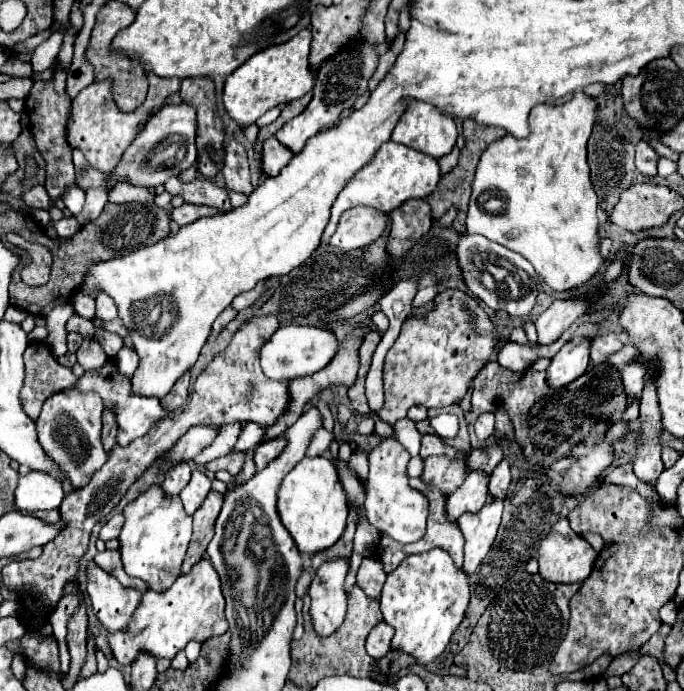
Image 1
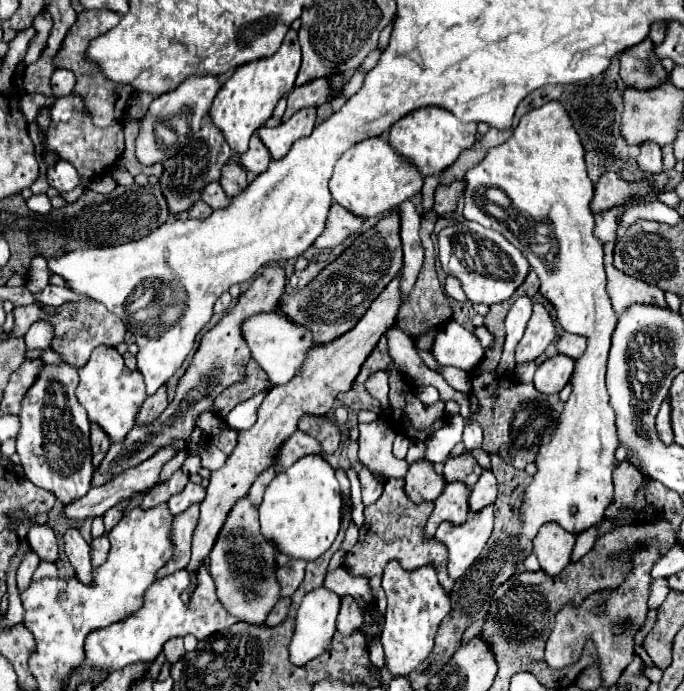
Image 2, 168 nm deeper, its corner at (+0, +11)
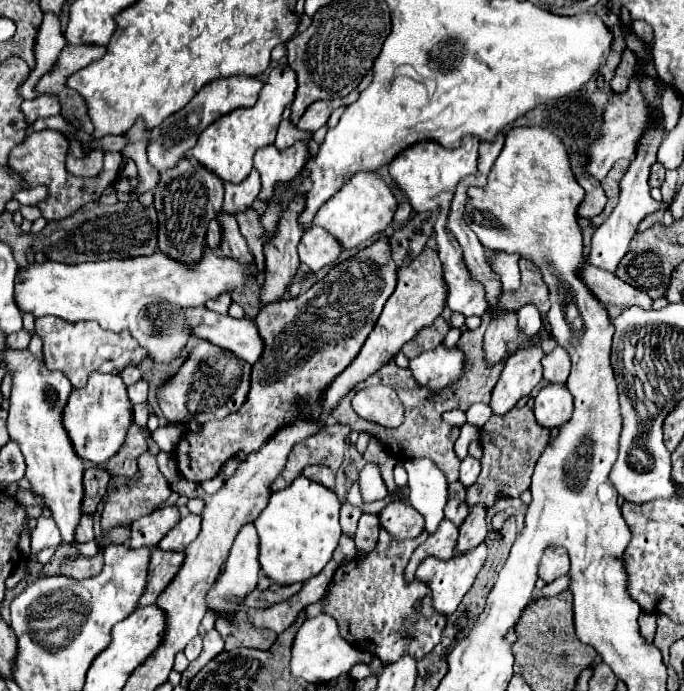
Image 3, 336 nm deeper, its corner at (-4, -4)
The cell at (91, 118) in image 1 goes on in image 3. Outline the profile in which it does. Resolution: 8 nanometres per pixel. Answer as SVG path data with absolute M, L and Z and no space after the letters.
M34 131L34 133L26 135L26 139L24 139L24 143L20 143L20 147L10 151L10 171L14 175L22 177L24 189L32 189L36 185L46 185L48 187L48 197L44 201L36 203L36 207L40 209L40 213L46 221L66 219L74 211L78 211L84 203L100 199L102 191L112 181L116 181L118 175L120 175L118 171L120 171L122 155L120 153L106 153L104 169L98 177L94 177L94 179L74 177L66 171L66 165L64 165L66 163L66 151L68 151L68 141L58 131Z

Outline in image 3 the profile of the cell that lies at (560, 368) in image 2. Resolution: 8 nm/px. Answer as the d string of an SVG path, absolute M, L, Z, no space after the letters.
M546 385L534 401L536 421L548 431L560 429L572 417L572 411L572 395L566 385Z

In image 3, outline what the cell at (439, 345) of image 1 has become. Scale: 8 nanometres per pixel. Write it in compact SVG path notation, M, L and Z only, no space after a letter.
M384 385L370 386L352 397L352 409L366 421L396 429L404 421L404 407L394 389Z

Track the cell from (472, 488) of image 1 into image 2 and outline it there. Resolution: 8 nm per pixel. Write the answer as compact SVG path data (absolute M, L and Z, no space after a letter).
M446 484L444 492L434 500L436 508L430 514L428 526L424 530L426 536L434 536L436 528L442 520L462 524L470 514L468 496L470 496L470 488L464 488L464 484Z

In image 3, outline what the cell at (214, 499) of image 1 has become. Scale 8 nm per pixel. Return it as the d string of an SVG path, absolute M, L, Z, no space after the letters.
M158 547L152 551L152 559L148 563L148 587L146 587L144 595L140 597L138 607L156 603L156 597L168 587L170 579L176 575L182 561L184 561L182 553L162 551Z

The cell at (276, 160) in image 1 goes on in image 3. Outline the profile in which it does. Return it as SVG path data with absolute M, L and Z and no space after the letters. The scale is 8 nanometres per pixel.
M254 169L242 183L224 185L224 213L236 215L250 209L258 193L260 193L260 175Z

